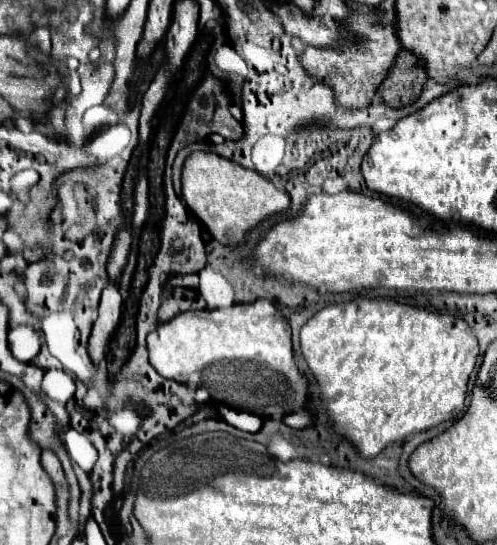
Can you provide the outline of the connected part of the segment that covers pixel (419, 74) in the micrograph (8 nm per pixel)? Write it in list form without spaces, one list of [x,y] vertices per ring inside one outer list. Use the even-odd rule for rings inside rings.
[[[401,47],[391,71],[379,87],[381,99],[391,107],[399,107],[403,97],[403,105],[409,105],[415,101],[415,97],[419,97],[427,79],[429,75],[425,71],[425,61],[417,59],[409,49]]]

